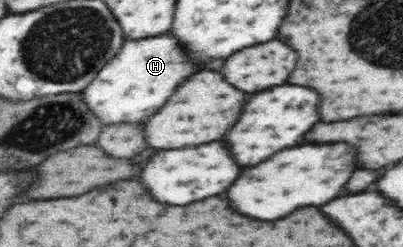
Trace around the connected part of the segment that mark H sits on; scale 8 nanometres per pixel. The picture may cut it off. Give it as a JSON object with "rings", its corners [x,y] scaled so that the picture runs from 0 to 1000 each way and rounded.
{"rings":[[[422,146],[313,162],[283,243],[258,259],[223,348],[199,372],[199,397],[253,502],[347,494],[412,413],[422,364],[432,364],[452,316],[467,316],[481,291],[491,283],[481,283],[481,267],[462,267],[462,235],[442,219],[442,186],[432,186],[432,154]]]}

